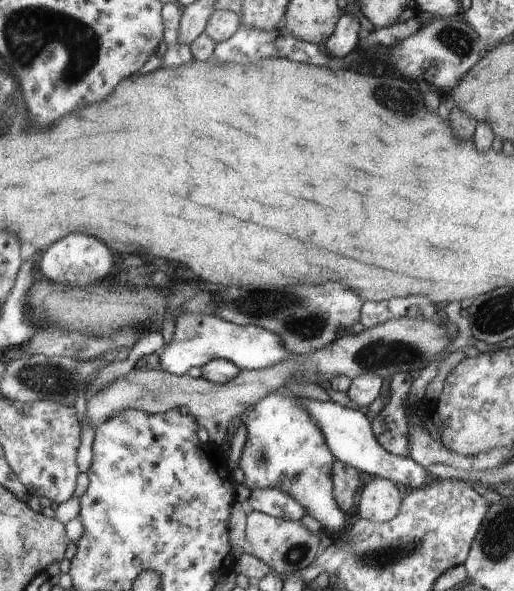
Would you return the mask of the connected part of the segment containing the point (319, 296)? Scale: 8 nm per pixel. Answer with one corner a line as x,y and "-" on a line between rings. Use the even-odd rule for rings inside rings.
205,282
205,289
209,289
214,298
213,315
241,326
266,328
279,335
288,352
295,355
327,347
339,336
339,332
360,322
363,306
363,300
357,296
357,292
339,282
325,282
319,286
301,284
293,288
223,287

